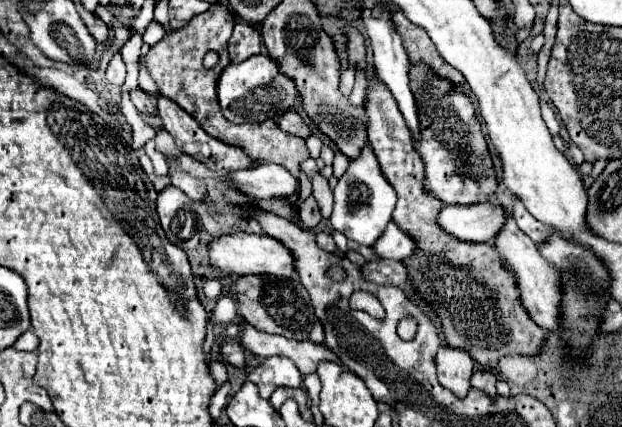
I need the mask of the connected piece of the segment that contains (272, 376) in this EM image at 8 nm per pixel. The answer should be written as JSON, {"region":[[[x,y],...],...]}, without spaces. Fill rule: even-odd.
{"region":[[[266,357],[256,369],[248,373],[248,381],[258,383],[260,395],[270,399],[278,387],[300,387],[302,373],[286,357]]]}

